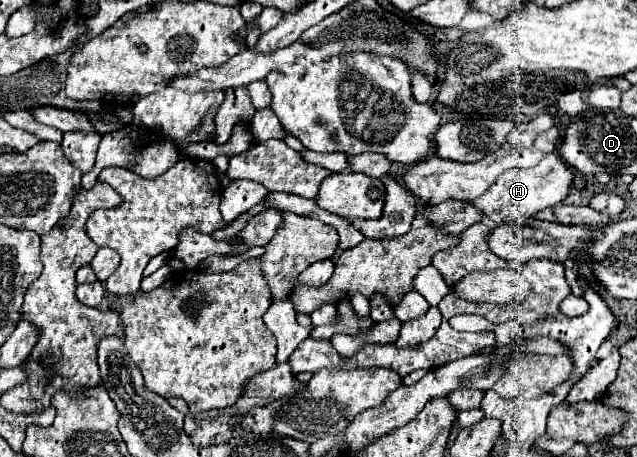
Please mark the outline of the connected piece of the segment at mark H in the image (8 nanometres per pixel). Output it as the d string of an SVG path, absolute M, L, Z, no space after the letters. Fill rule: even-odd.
M557 151L547 153L535 167L531 169L507 169L497 177L497 181L477 199L473 199L473 205L493 223L513 223L517 219L533 217L535 213L553 207L561 203L571 187L573 171L557 157Z

